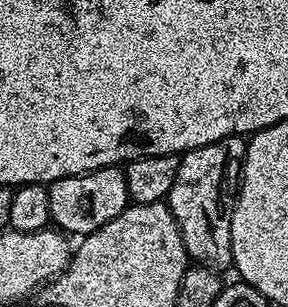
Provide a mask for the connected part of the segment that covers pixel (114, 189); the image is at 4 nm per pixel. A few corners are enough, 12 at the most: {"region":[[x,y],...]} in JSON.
{"region":[[119,166],[47,184],[52,223],[102,229],[130,206]]}

